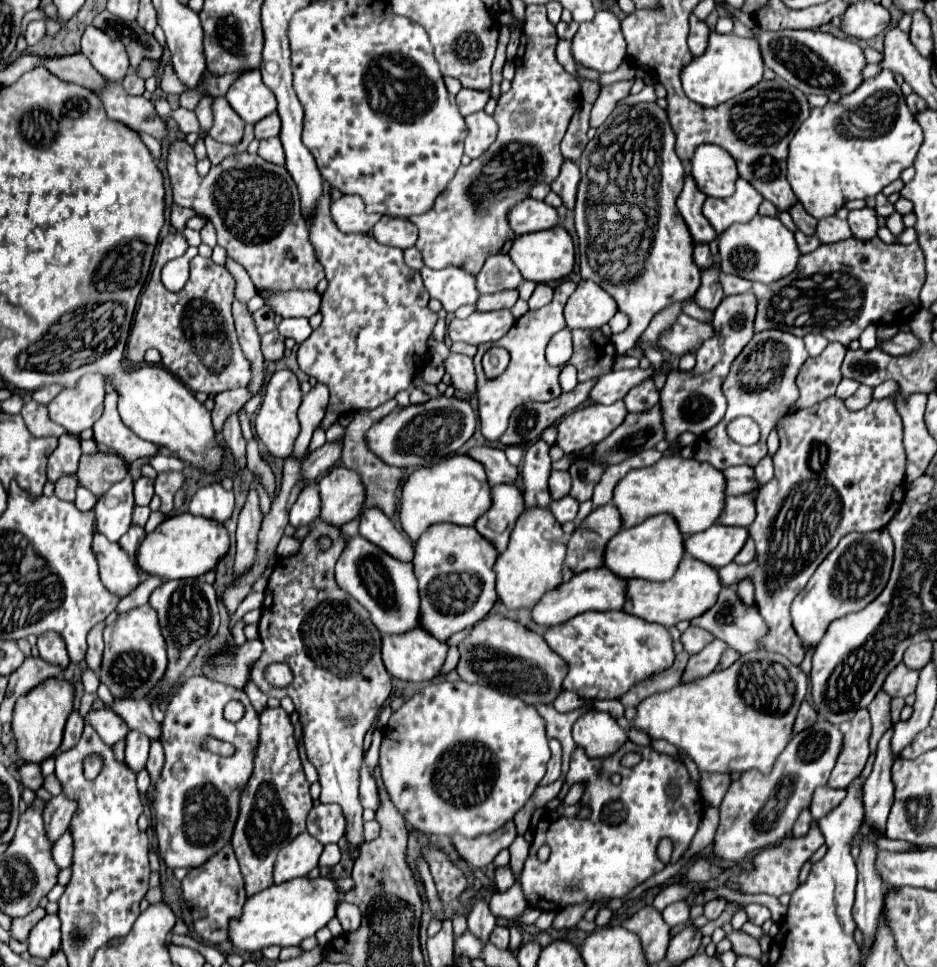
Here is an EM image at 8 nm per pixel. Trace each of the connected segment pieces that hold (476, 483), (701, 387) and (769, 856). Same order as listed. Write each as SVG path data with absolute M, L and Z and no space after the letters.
M456 454L440 460L434 466L416 468L402 482L398 518L402 530L416 542L428 526L438 522L474 526L474 522L488 510L490 502L490 486L484 480L484 468L480 468L480 464L476 464L476 460L472 460L468 454Z
M744 292L744 294L736 294L736 296L724 296L720 306L714 312L714 336L710 340L706 340L700 346L700 352L696 352L698 362L696 368L692 372L670 372L666 386L660 392L660 402L662 402L662 412L664 412L664 428L666 428L666 442L670 444L670 450L674 454L678 454L678 450L674 450L674 444L678 440L678 436L682 432L692 432L696 436L702 436L704 432L708 432L712 426L716 426L726 412L726 398L722 394L722 382L730 372L732 362L738 358L738 354L744 350L744 346L752 340L754 336L754 316L756 316L756 296L754 292Z
M814 822L808 836L804 836L804 838L786 838L776 848L766 848L766 850L758 852L754 856L756 868L752 872L742 872L738 876L732 876L726 886L732 888L732 890L740 890L744 894L762 894L764 892L764 894L770 894L770 896L776 896L776 898L780 894L792 894L800 886L798 874L800 874L802 864L823 844L825 844L825 838L820 830L816 828L816 822Z

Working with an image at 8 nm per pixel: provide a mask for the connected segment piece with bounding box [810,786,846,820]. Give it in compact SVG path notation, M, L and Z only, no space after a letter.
M820 786L816 792L814 792L814 798L812 798L812 816L814 820L818 820L820 816L828 814L830 808L834 808L836 804L840 804L846 796L846 790L834 790L830 786Z

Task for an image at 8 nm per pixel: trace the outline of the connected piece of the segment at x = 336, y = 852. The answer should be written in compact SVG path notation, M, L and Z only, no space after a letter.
M328 844L325 846L324 852L322 852L319 858L319 867L330 868L330 866L334 866L334 864L340 862L342 854L336 844Z

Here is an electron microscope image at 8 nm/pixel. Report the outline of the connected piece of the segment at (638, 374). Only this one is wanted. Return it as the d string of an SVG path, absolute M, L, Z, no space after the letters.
M636 368L636 370L616 370L606 376L600 376L598 382L592 386L588 400L592 404L614 404L616 400L624 398L630 388L640 384L640 380L646 380L652 374L654 368L648 370Z

